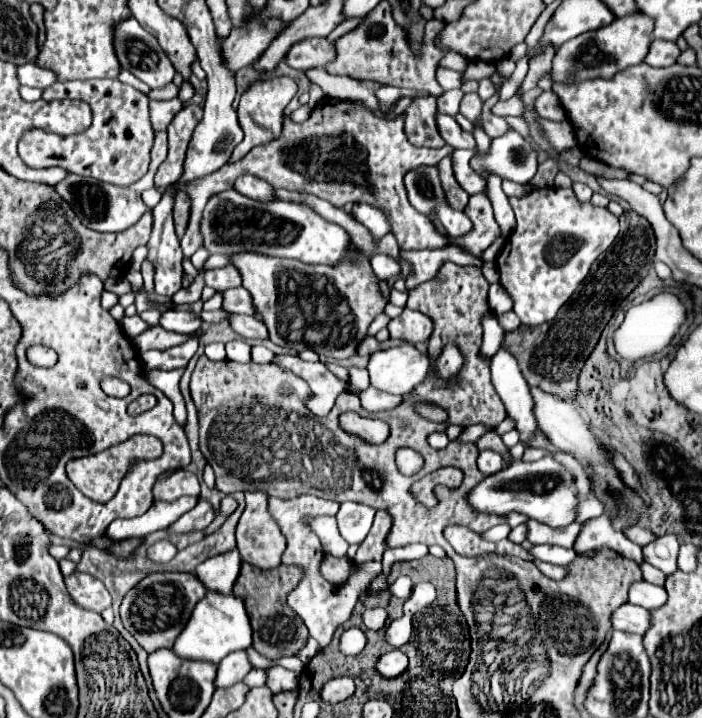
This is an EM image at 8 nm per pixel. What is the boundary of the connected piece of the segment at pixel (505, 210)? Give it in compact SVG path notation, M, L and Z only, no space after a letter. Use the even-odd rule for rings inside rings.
M490 175L487 178L487 196L492 203L494 216L503 236L509 236L515 229L516 219L509 198L503 192L502 179L499 176Z

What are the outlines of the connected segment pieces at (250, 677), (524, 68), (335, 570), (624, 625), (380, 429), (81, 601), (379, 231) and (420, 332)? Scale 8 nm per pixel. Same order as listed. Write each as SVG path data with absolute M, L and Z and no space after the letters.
M251 670L247 676L245 676L245 684L247 686L251 686L251 688L255 688L255 686L265 686L265 682L267 682L267 676L265 676L265 672L263 670Z
M525 56L516 63L516 69L511 75L511 77L504 83L502 88L500 89L500 97L501 101L507 100L513 97L521 83L523 82L529 68L529 57Z
M325 556L321 564L321 574L329 582L345 582L351 574L351 566L353 566L353 560L349 556L343 556L343 558Z
M627 602L613 612L613 630L645 636L649 626L651 626L651 614L641 606L633 606Z
M355 412L341 414L341 428L367 444L383 444L389 436L389 424L383 420L373 420L367 416L359 416Z
M75 570L71 576L65 578L65 585L71 598L81 608L103 612L105 608L111 606L111 594L107 592L105 584L101 580L95 580L89 574Z
M361 202L361 204L355 204L355 206L353 206L353 216L355 216L355 220L361 222L363 226L367 226L369 232L371 232L375 238L385 236L385 234L389 232L389 228L391 228L391 224L389 224L389 220L387 220L387 214L381 212L379 208L371 206L371 204L363 204L363 202Z
M405 308L401 316L397 316L389 322L387 328L391 332L391 340L405 340L405 342L417 344L431 336L433 320L417 310Z

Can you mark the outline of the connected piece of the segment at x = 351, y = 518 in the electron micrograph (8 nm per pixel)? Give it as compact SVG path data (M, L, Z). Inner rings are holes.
M343 502L337 514L341 536L349 544L361 544L369 534L373 518L375 518L375 508L357 502Z

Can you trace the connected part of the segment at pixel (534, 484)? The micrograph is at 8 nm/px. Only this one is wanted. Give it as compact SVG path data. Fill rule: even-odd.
M543 456L537 462L515 462L509 468L501 470L499 474L485 476L485 480L469 492L467 500L477 510L493 514L523 512L529 518L551 528L563 528L573 524L577 518L575 510L579 504L573 476L553 456Z

